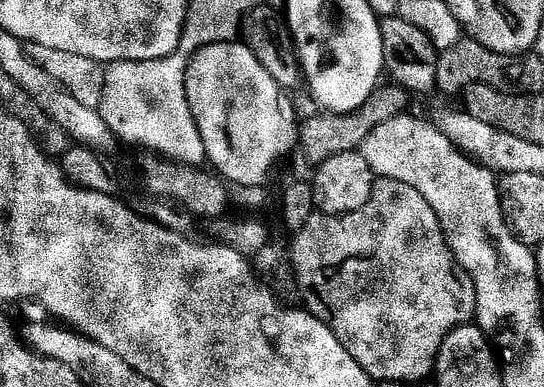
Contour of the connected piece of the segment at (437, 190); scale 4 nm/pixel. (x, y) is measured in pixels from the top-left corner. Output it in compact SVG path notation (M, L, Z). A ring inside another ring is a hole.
M409 115L394 117L380 126L383 129L383 180L400 187L415 189L429 202L442 226L447 250L454 254L457 262L462 261L465 242L477 243L487 224L502 209L501 188L497 176L460 152L428 119L421 120Z

